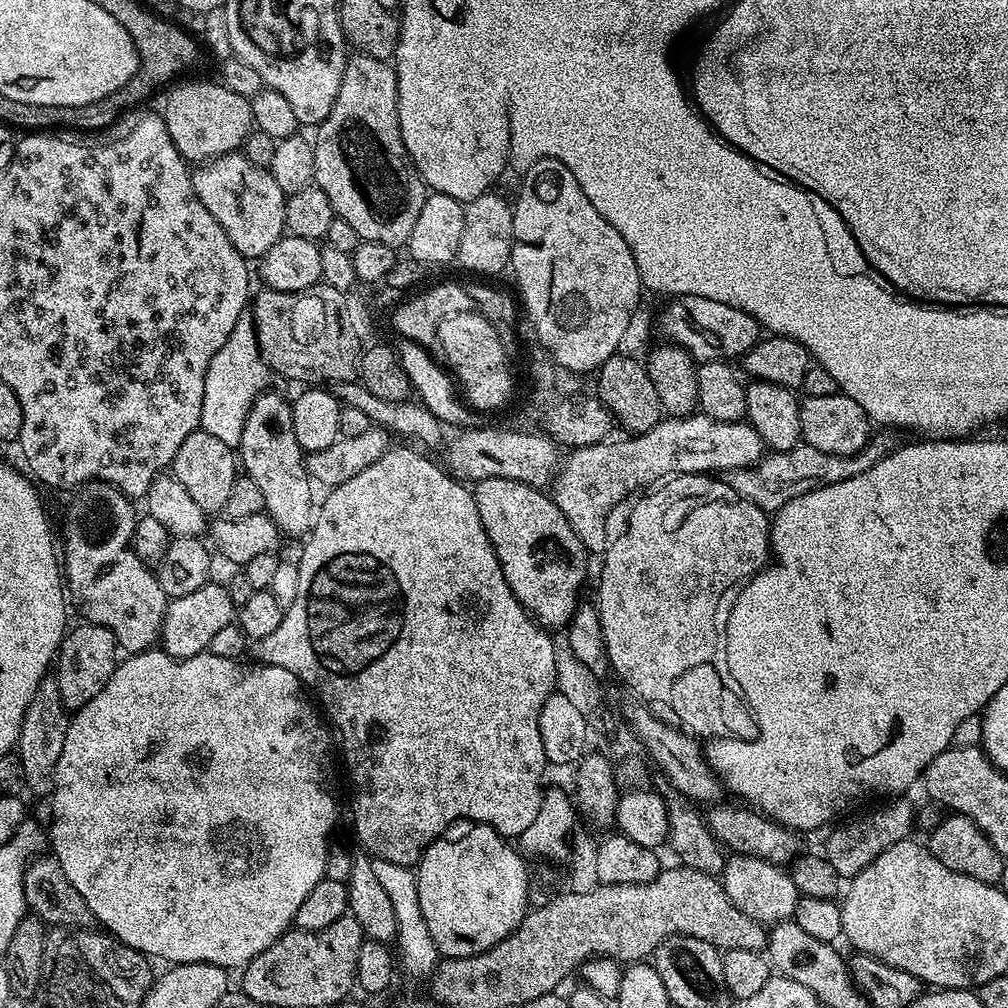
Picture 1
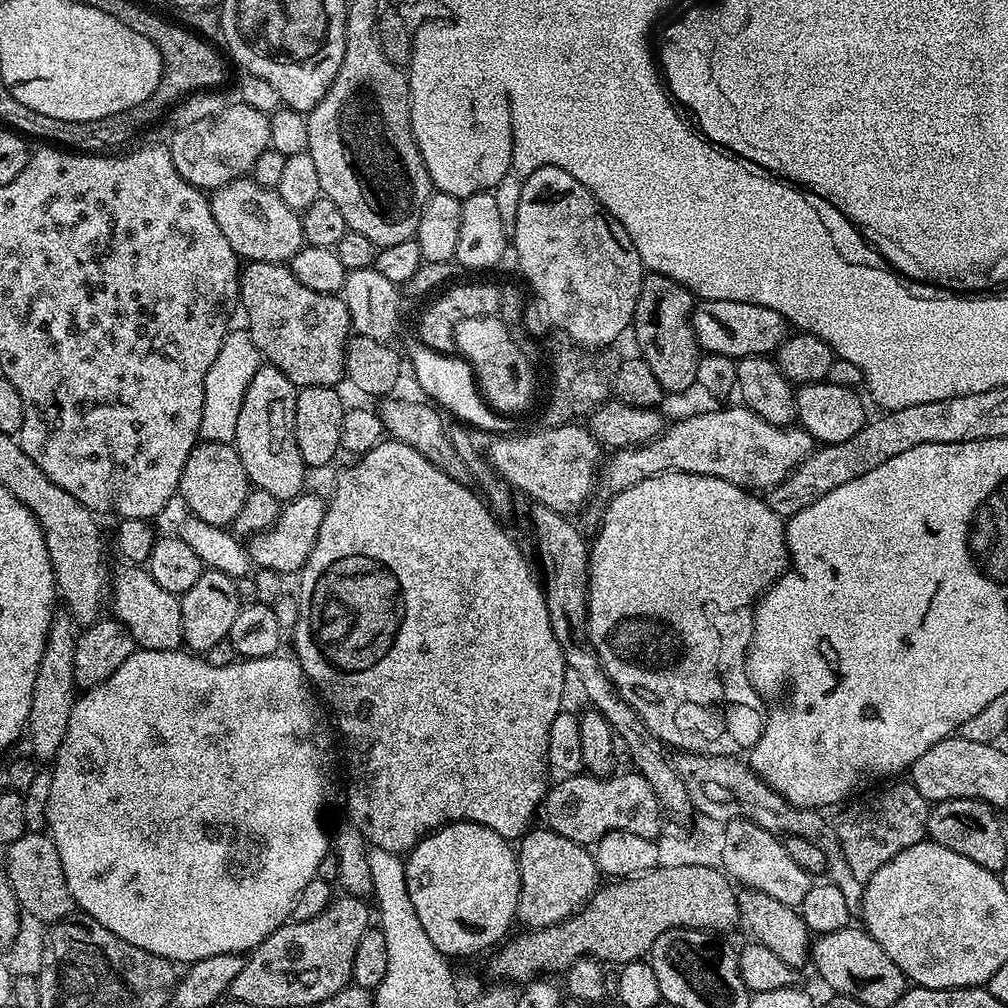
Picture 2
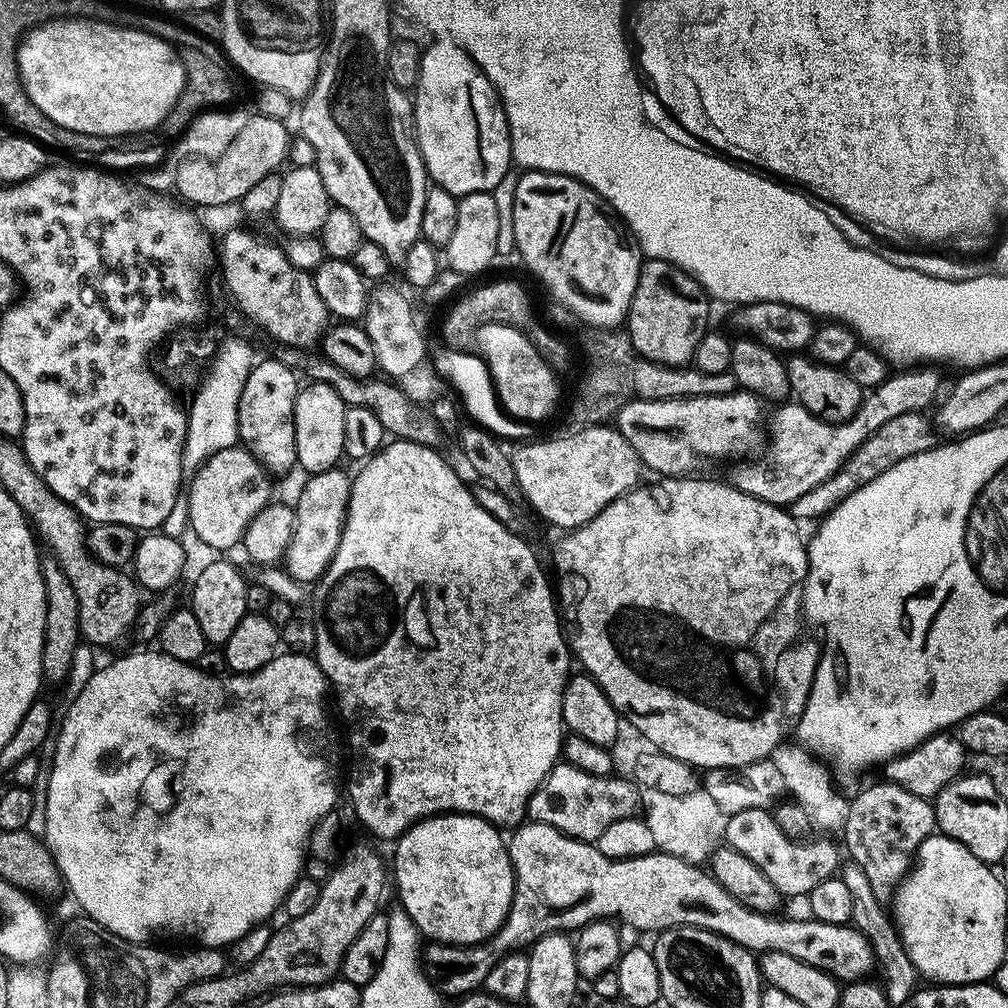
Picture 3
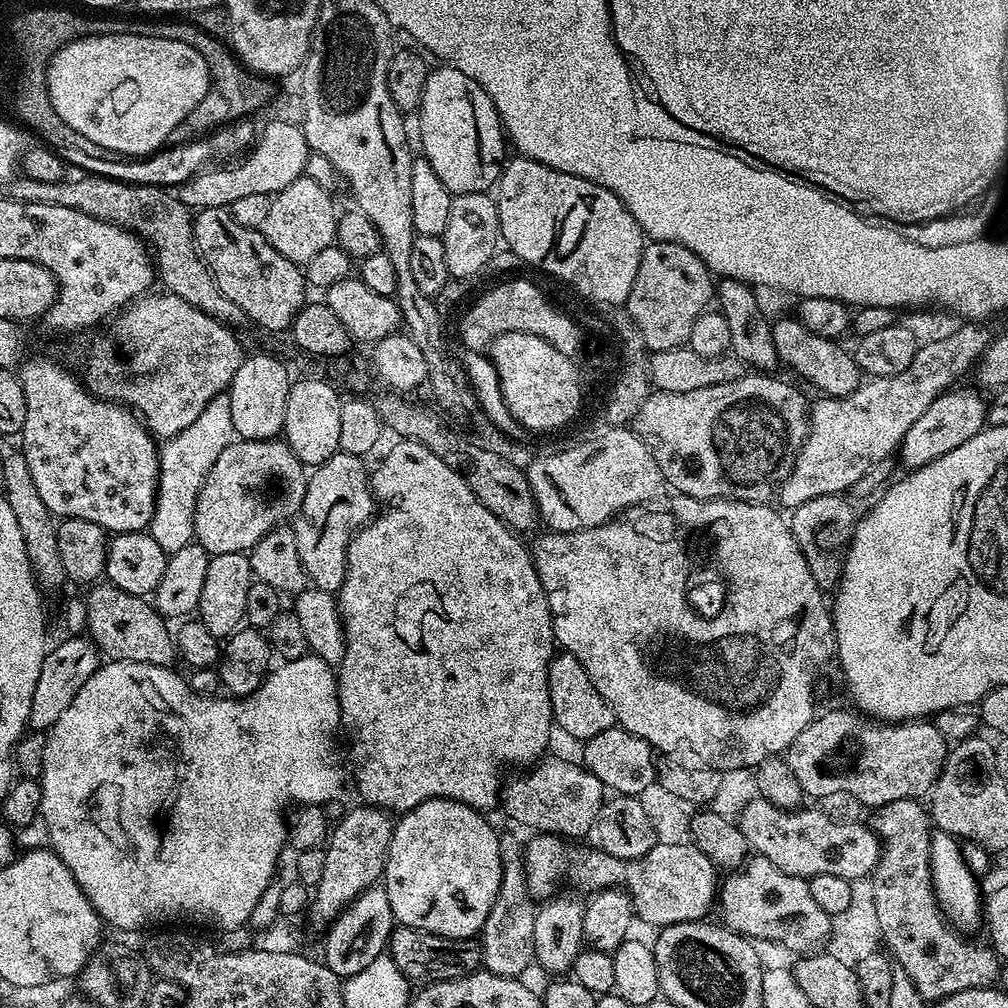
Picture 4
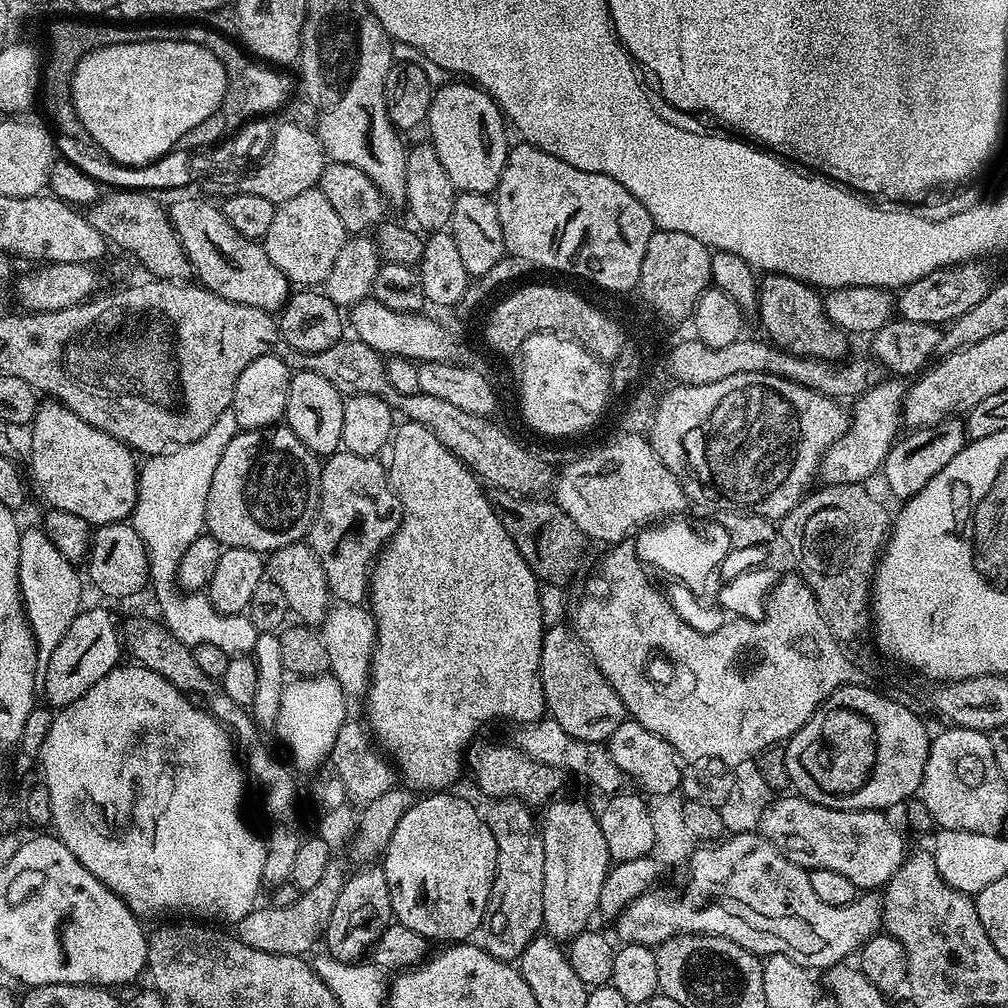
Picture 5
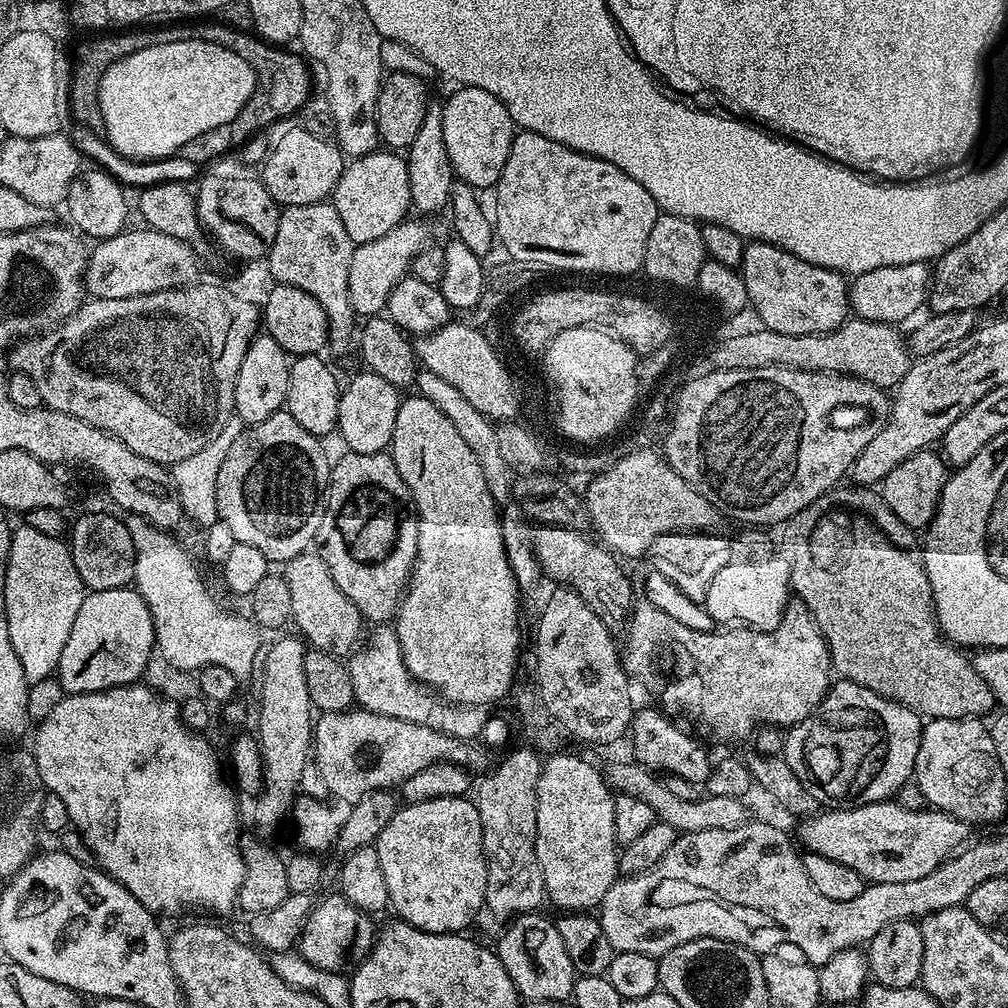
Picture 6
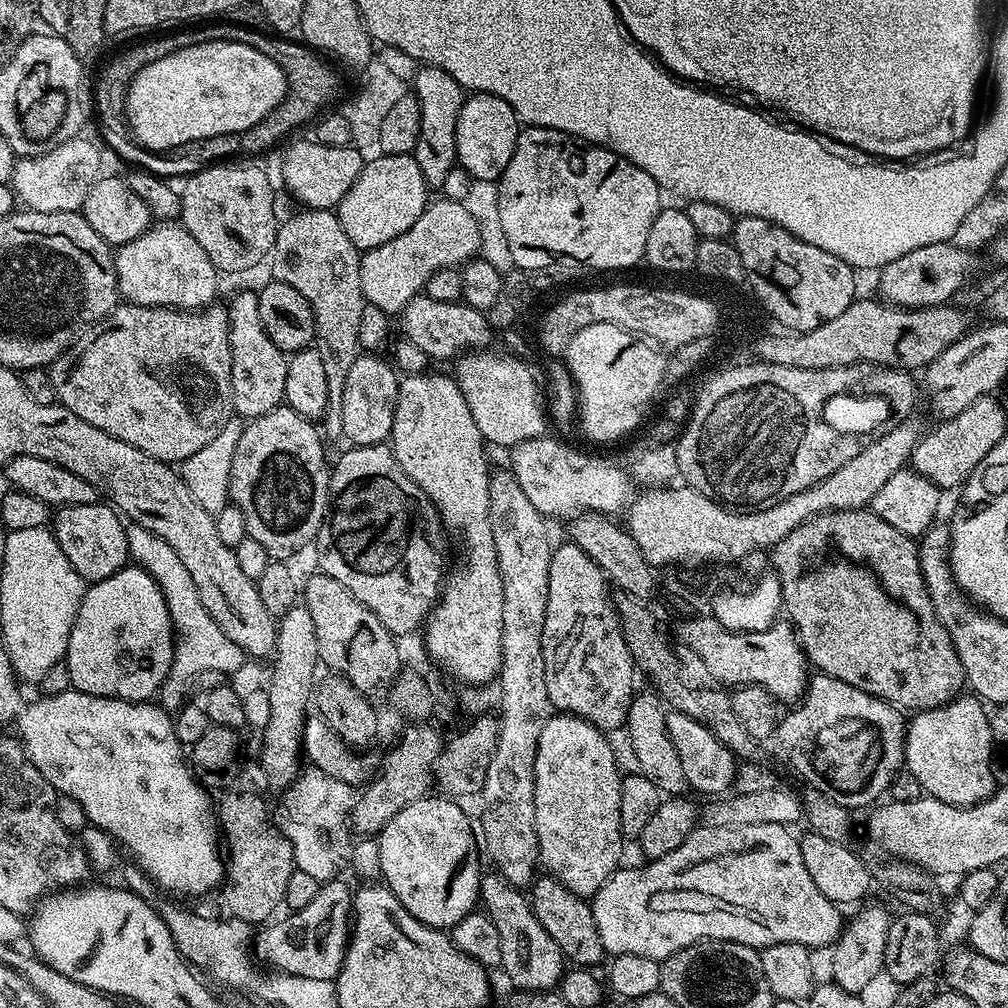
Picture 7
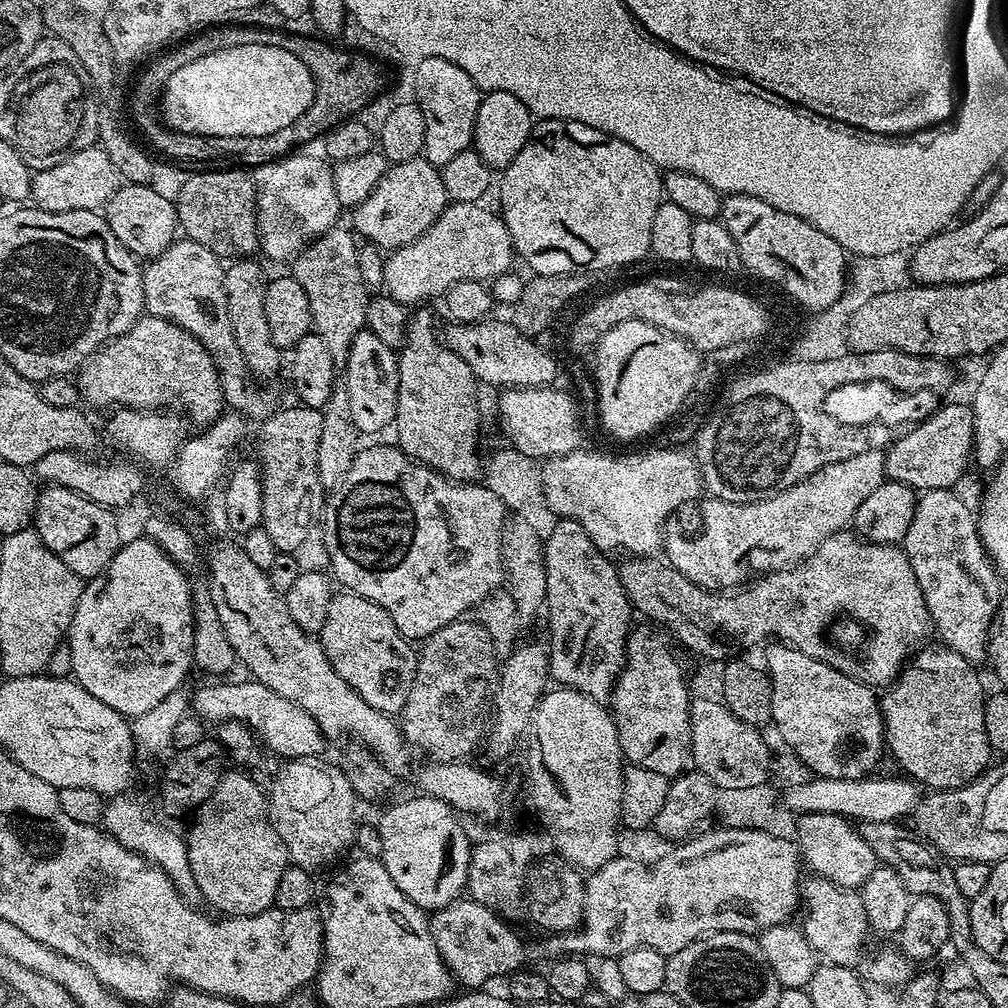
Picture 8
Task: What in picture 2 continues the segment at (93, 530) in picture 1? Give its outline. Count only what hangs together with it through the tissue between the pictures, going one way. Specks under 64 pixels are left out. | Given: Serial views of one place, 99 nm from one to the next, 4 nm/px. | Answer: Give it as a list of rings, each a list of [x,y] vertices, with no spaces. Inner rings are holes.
[[[140,566],[125,567],[125,572],[115,573],[114,599],[111,615],[124,624],[140,650],[166,650],[175,652],[184,644],[184,619],[180,609],[180,596],[162,590],[147,570]]]

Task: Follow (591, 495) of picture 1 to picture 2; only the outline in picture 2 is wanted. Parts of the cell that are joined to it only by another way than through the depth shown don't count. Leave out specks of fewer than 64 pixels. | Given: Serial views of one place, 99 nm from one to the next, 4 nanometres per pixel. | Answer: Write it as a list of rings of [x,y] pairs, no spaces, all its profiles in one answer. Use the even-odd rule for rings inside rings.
[[[738,406],[738,408],[716,408],[713,412],[700,412],[697,416],[688,416],[677,424],[669,423],[660,435],[649,440],[647,444],[639,444],[636,448],[622,448],[611,453],[612,456],[603,461],[598,480],[608,494],[621,492],[623,488],[634,486],[651,476],[663,472],[689,472],[722,478],[731,484],[737,484],[745,490],[767,490],[784,481],[799,464],[814,451],[814,441],[810,433],[799,426],[776,427],[760,417],[754,410]]]

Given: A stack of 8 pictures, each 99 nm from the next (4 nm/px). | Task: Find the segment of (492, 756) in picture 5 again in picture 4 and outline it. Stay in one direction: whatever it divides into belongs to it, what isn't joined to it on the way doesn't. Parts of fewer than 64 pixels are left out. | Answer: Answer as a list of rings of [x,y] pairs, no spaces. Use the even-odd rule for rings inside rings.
[[[537,763],[529,767],[525,776],[512,780],[503,785],[502,808],[512,820],[517,820],[524,828],[533,828],[531,831],[536,834],[559,834],[565,838],[576,838],[572,836],[584,836],[593,831],[597,818],[600,817],[600,809],[606,803],[606,789],[603,784],[590,774],[583,766],[575,768],[572,764],[560,764],[555,768],[552,764]]]

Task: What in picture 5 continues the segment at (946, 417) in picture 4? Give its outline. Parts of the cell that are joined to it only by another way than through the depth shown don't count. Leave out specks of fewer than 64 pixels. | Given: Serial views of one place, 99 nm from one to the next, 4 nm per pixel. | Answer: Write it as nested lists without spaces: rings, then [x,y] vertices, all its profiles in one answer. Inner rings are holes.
[[[949,418],[938,422],[929,428],[918,428],[897,439],[890,454],[884,459],[882,477],[888,483],[888,488],[897,496],[900,502],[918,494],[938,470],[944,469],[964,449],[966,443],[966,424],[963,419]]]

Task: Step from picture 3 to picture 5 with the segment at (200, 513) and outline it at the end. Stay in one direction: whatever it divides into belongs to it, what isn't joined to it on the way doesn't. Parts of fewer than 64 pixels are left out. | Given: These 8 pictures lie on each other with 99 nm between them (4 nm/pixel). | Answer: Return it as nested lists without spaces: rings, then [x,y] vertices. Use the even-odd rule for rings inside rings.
[[[286,426],[240,430],[218,461],[206,499],[204,526],[224,548],[245,548],[271,554],[282,546],[299,544],[312,529],[320,505],[321,461]]]

